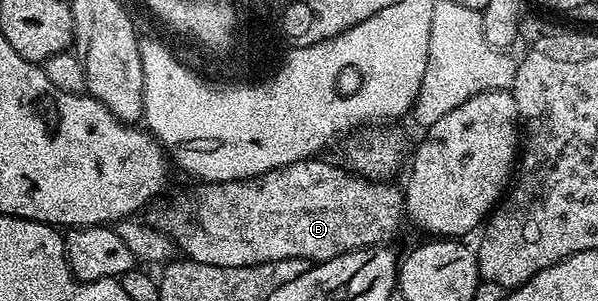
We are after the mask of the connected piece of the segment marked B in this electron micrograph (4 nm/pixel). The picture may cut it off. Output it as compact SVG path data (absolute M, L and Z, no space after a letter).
M308 159L298 161L297 163L289 163L280 169L274 169L268 173L261 174L260 177L249 177L245 181L217 181L214 183L196 184L196 189L192 191L188 197L175 197L172 201L167 201L164 205L155 203L146 210L146 224L152 225L159 232L173 242L179 249L184 258L196 261L197 263L205 263L213 267L253 267L254 265L264 265L265 263L273 263L274 261L284 261L285 259L293 259L299 257L302 261L308 263L318 263L328 261L337 255L345 255L349 251L357 251L358 249L368 249L374 245L387 245L399 233L403 221L405 225L405 193L402 188L399 189L395 183L384 183L382 181L369 181L365 177L360 177L346 168L338 169L335 165L330 165L327 161L319 161L323 159Z

